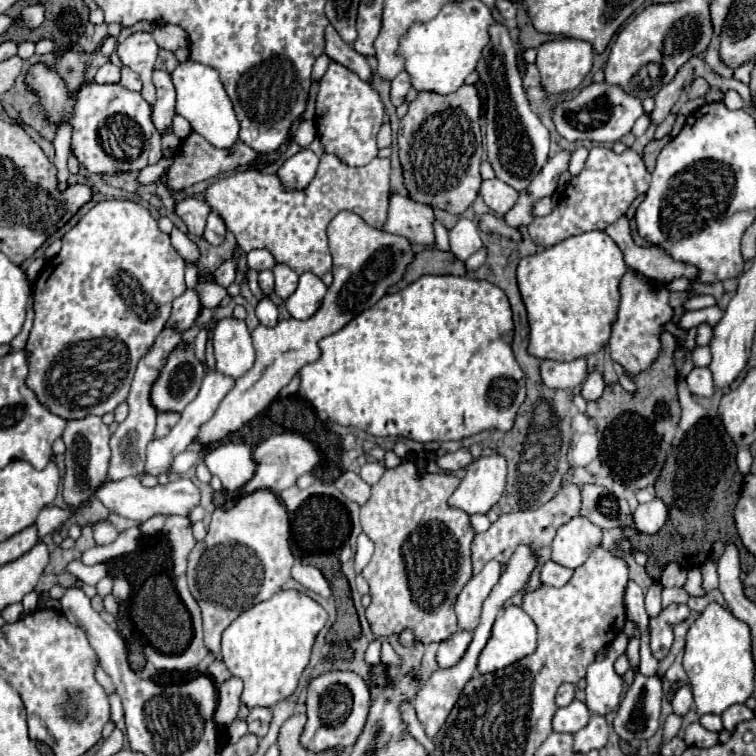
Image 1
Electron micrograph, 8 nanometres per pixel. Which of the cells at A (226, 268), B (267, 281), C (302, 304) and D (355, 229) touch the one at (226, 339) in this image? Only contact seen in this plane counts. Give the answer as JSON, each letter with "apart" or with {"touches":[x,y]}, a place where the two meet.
{"A":"apart","B":"apart","C":"apart","D":{"touches":[254,355]}}

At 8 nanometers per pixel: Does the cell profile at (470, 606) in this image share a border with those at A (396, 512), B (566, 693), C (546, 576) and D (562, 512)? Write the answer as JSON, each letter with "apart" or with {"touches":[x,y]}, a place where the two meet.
{"A":{"touches":[455,601]},"B":"apart","C":"apart","D":{"touches":[487,562]}}

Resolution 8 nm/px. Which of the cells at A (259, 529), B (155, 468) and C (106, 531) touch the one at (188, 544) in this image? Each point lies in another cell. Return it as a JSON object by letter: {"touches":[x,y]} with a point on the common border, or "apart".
{"A":{"touches":[188,556]},"B":"apart","C":"apart"}

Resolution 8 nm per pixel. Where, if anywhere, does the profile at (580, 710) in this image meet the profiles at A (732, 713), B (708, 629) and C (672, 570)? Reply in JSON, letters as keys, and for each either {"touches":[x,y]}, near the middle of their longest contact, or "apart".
{"A":"apart","B":"apart","C":"apart"}

